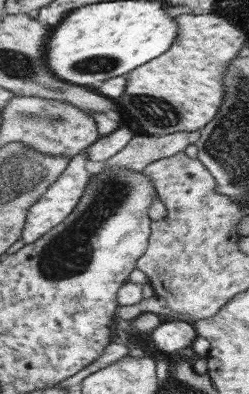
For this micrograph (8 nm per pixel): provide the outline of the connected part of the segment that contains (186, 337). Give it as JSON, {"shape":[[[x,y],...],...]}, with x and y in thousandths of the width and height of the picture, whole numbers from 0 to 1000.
{"shape":[[[651,810],[602,848],[606,868],[655,896],[695,896],[763,881],[791,853],[763,817]]]}

